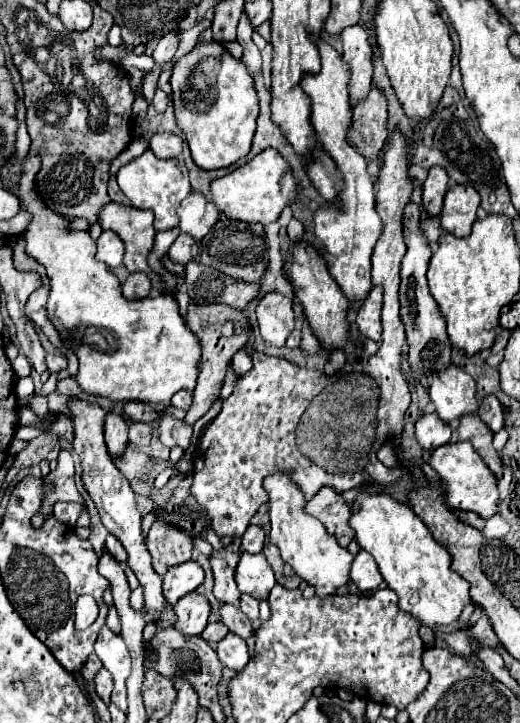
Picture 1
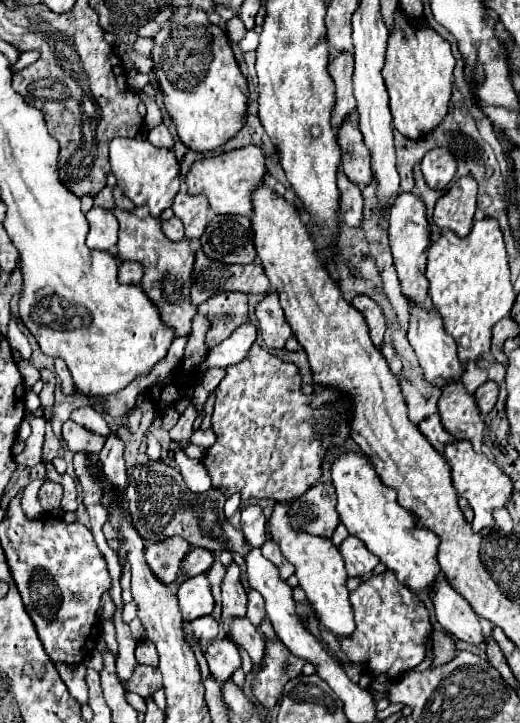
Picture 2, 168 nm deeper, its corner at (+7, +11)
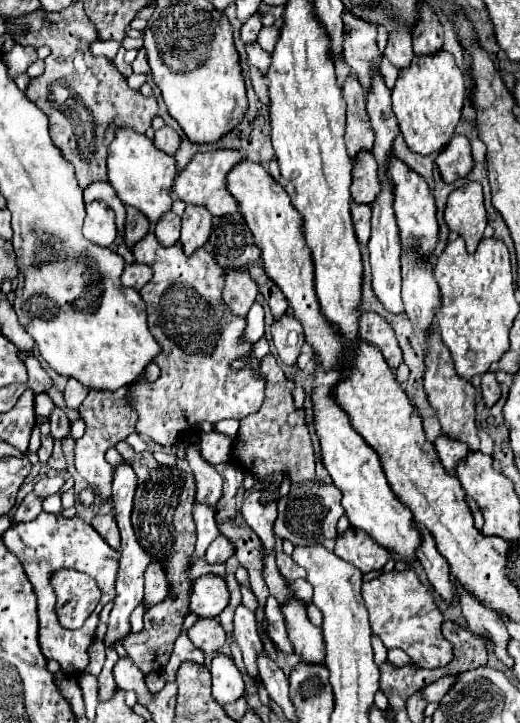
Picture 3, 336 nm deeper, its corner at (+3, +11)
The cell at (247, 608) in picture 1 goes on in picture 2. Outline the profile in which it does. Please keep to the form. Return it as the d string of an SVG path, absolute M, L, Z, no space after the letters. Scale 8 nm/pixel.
M256 590L248 592L248 620L250 620L256 628L260 628L264 616L266 616L266 612L264 612L264 598L262 598L260 592L256 592Z

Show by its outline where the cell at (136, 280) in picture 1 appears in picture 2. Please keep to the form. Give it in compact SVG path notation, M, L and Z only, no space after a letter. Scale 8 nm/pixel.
M130 260L120 262L118 280L120 280L120 284L140 284L140 280L142 280L140 262L130 262Z

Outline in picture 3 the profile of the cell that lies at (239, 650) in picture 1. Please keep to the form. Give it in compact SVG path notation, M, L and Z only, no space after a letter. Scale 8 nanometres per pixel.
M216 652L210 666L210 674L212 674L212 696L218 704L224 706L242 696L244 678L238 666L234 664L232 656Z

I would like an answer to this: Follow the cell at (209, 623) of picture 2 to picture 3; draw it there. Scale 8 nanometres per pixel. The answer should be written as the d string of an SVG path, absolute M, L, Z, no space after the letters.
M198 618L196 624L188 630L188 636L204 654L218 652L226 642L226 632L216 618Z

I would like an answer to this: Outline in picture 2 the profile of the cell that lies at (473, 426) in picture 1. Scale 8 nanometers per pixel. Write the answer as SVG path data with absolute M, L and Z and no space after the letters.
M454 380L452 384L444 384L442 396L438 400L438 414L442 426L458 440L468 438L476 452L480 452L484 442L484 420L480 418L480 410L472 394L466 392L464 384Z

